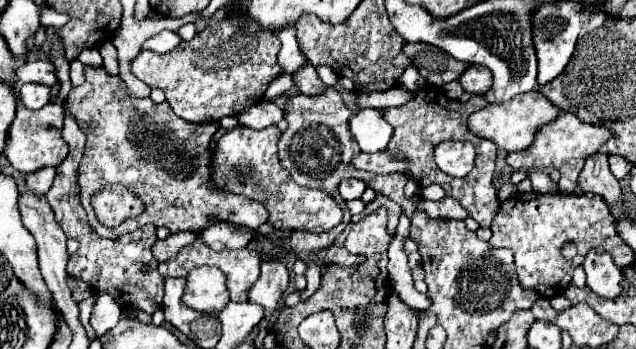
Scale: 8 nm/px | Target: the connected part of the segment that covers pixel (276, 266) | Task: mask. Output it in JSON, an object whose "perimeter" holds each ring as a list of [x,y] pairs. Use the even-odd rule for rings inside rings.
{"perimeter":[[[267,259],[261,263],[261,277],[249,291],[249,301],[255,301],[265,307],[265,317],[269,317],[277,303],[281,301],[283,291],[289,287],[289,269],[281,261]]]}

